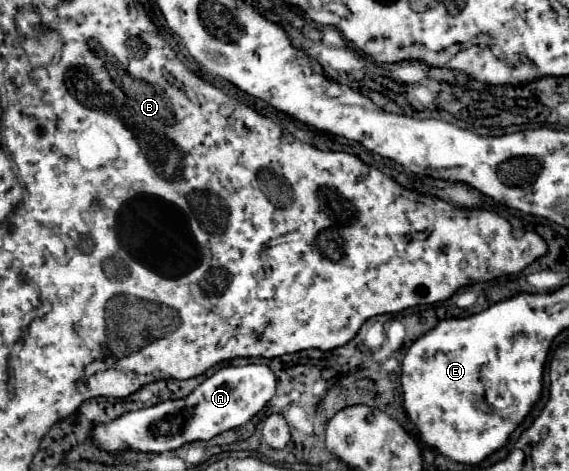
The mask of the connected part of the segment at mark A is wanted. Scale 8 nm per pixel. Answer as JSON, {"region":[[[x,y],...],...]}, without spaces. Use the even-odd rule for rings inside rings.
{"region":[[[263,363],[249,365],[225,365],[219,367],[209,379],[193,389],[191,395],[177,401],[163,401],[147,409],[129,411],[111,423],[93,427],[91,441],[109,453],[119,453],[123,449],[145,451],[145,453],[165,453],[175,451],[191,441],[209,441],[211,437],[235,429],[247,423],[255,413],[259,413],[265,403],[275,395],[277,377]]]}

